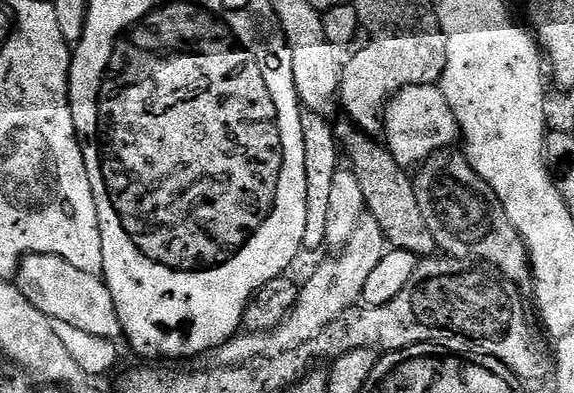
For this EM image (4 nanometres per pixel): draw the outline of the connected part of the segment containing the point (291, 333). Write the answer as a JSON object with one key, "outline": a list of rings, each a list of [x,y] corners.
{"outline":[[[369,213],[360,217],[360,223],[352,232],[352,237],[348,240],[348,245],[340,249],[340,253],[335,259],[330,259],[327,263],[322,263],[310,275],[310,280],[301,284],[298,292],[298,300],[293,309],[280,321],[278,327],[271,331],[265,331],[263,335],[253,333],[239,333],[234,338],[217,348],[217,362],[223,367],[238,367],[241,363],[247,363],[253,359],[264,357],[276,357],[280,353],[288,353],[304,341],[312,341],[318,333],[323,331],[344,309],[355,306],[362,298],[364,284],[368,281],[368,273],[376,270],[376,265],[385,257],[388,244],[380,225],[376,225],[376,217]]]}

